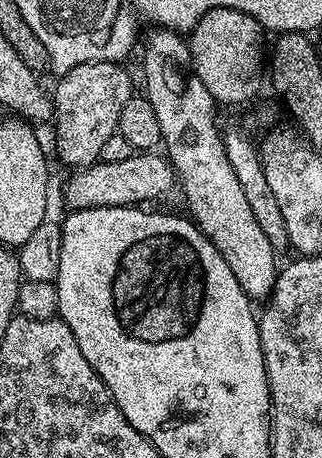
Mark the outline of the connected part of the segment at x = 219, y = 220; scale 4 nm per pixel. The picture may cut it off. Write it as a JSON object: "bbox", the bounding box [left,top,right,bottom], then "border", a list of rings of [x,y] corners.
{"bbox":[142,29,280,301],"border":[[[154,29],[154,32],[146,39],[146,56],[142,59],[142,75],[146,78],[144,98],[152,105],[156,118],[160,120],[164,154],[170,160],[175,176],[180,177],[182,195],[186,198],[187,209],[190,210],[189,218],[195,227],[201,229],[204,237],[212,241],[220,257],[224,257],[228,269],[232,269],[236,281],[240,281],[240,289],[244,289],[248,298],[252,301],[269,299],[280,270],[280,263],[274,260],[276,248],[268,241],[268,237],[264,237],[264,229],[260,229],[248,205],[248,197],[244,197],[244,188],[241,187],[240,181],[236,181],[236,173],[228,161],[228,153],[222,144],[222,131],[214,120],[219,108],[193,69],[189,42],[179,32]]]}

